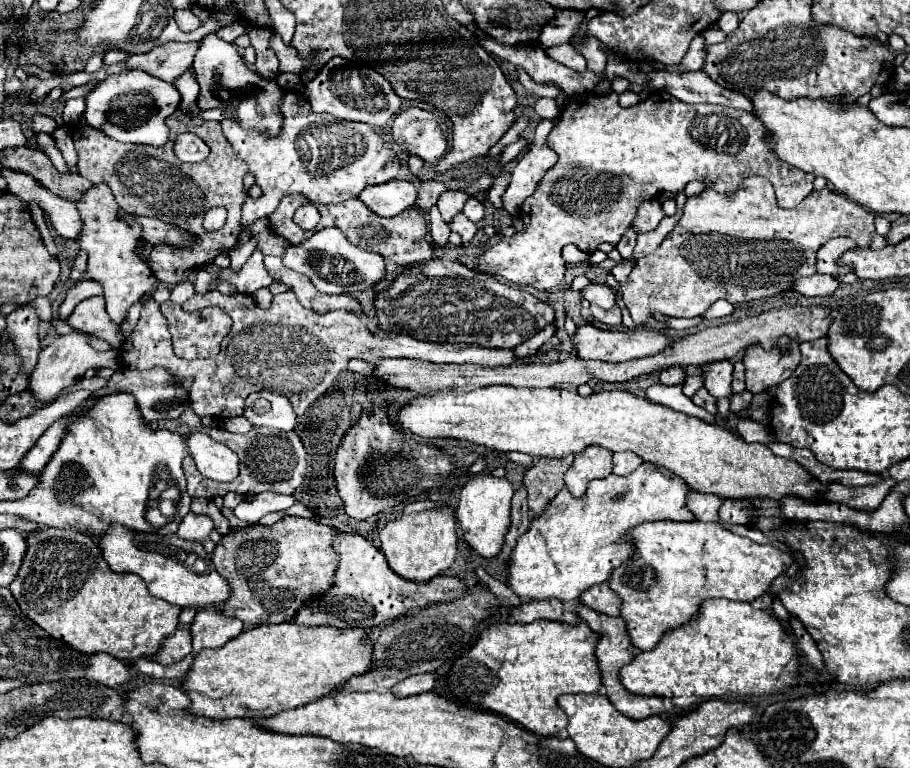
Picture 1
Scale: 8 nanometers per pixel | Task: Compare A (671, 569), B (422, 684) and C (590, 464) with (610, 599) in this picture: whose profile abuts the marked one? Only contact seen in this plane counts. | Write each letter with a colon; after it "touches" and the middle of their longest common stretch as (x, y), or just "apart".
A: touches (617, 595)
B: apart
C: apart

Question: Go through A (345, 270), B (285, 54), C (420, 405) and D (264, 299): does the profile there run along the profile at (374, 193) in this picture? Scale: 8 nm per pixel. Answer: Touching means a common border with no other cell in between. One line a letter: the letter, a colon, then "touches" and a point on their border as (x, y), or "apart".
A: apart
B: apart
C: apart
D: apart

